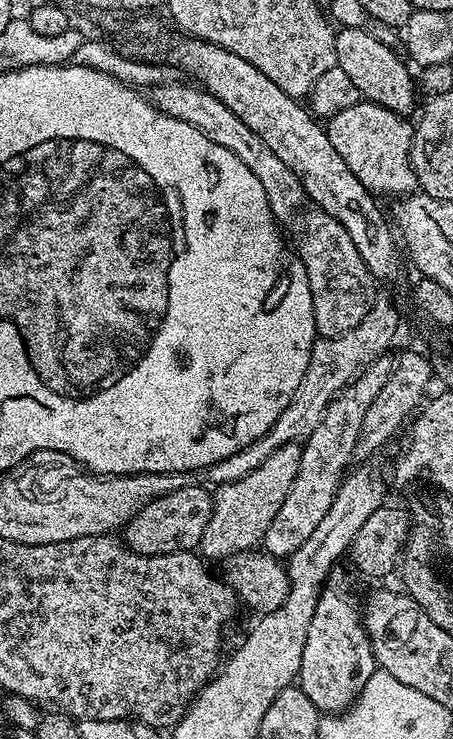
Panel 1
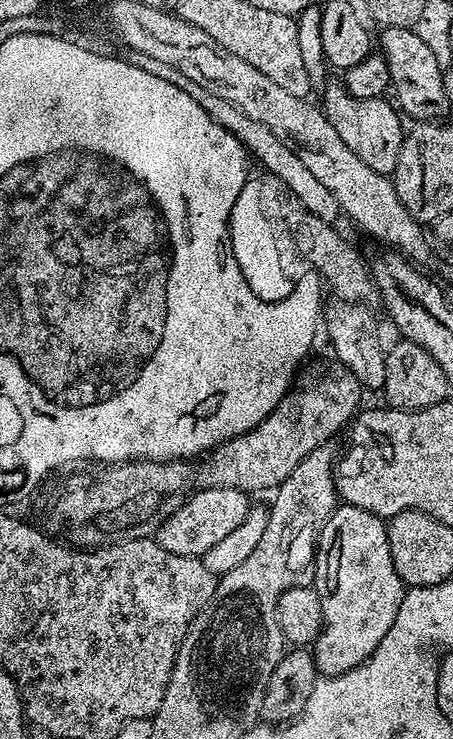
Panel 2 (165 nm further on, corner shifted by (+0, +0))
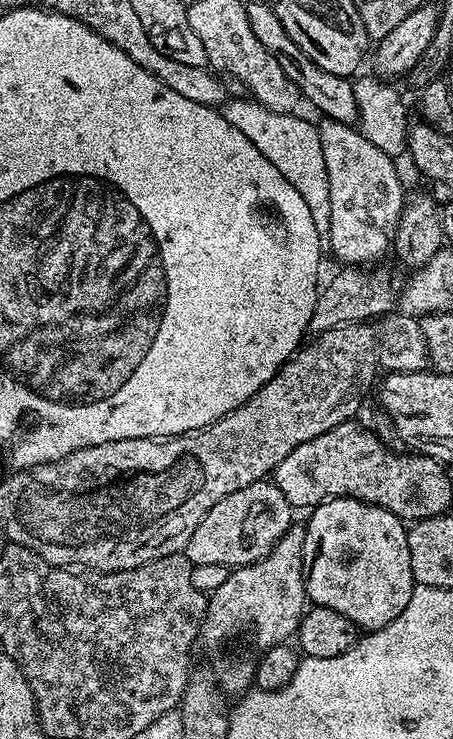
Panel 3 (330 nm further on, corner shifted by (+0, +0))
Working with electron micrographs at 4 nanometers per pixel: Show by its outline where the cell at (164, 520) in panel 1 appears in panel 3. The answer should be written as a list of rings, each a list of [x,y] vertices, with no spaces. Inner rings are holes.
[[[259,480],[242,490],[234,490],[234,494],[226,494],[218,506],[210,506],[206,518],[202,518],[194,534],[190,534],[190,542],[182,554],[191,565],[226,566],[229,570],[242,568],[270,554],[274,545],[293,527],[292,515],[292,504],[276,483]]]

